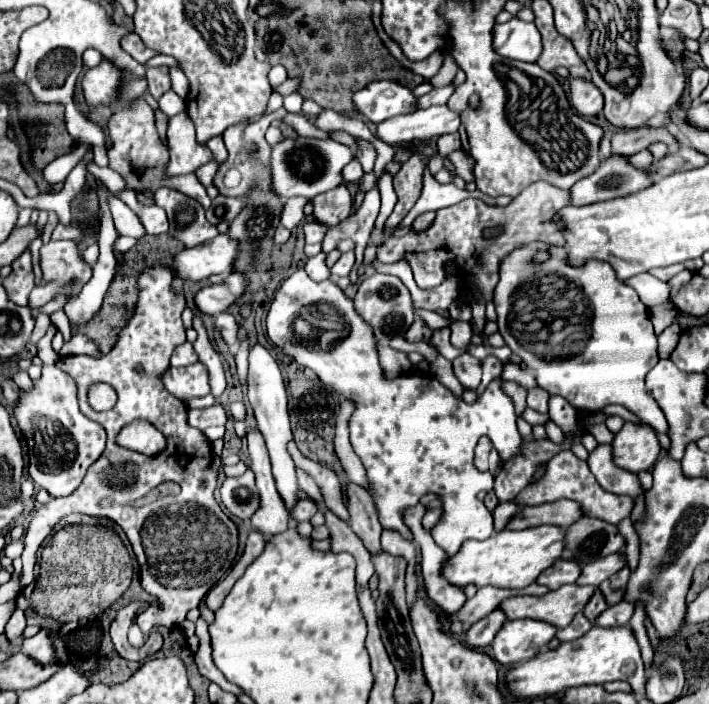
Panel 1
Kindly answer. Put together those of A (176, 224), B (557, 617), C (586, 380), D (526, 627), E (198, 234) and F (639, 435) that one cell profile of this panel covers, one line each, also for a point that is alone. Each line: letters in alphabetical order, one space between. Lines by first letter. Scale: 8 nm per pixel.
A E
B
C
D
F

